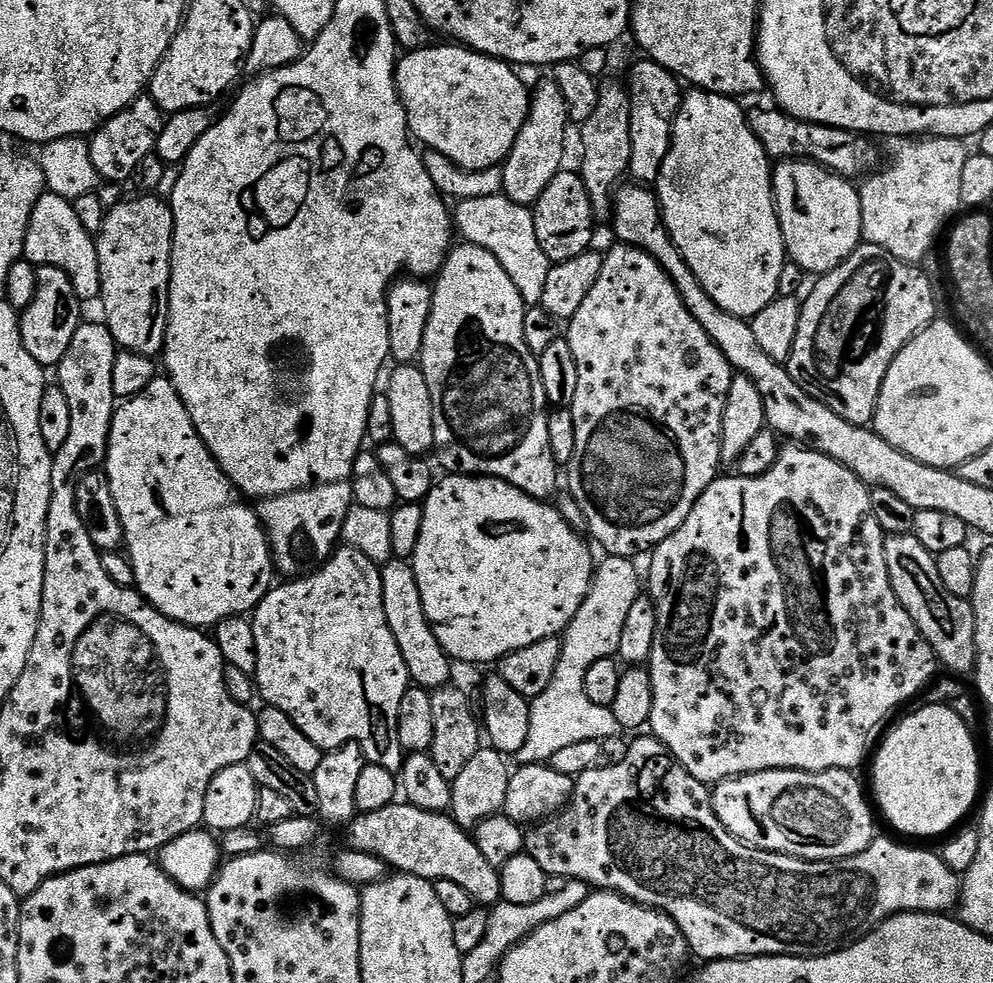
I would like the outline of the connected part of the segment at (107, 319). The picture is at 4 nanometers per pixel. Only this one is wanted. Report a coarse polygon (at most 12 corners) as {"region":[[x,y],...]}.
{"region":[[167,199],[108,208],[95,237],[103,323],[125,352],[164,351]]}

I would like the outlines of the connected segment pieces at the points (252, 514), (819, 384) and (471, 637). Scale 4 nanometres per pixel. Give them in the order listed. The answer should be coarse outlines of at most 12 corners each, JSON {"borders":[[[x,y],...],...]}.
{"borders":[[[157,378],[112,415],[135,591],[201,630],[274,587],[268,533]],[[861,243],[800,305],[788,373],[873,423],[937,319],[919,267]],[[448,474],[410,561],[456,662],[568,629],[589,541],[504,480]]]}

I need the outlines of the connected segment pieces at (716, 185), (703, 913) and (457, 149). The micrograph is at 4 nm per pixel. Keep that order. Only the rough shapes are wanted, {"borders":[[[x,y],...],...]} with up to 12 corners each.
{"borders":[[[681,99],[654,191],[706,294],[751,321],[786,263],[739,99]],[[651,734],[524,852],[701,961],[824,956],[962,880],[892,840],[742,843]],[[452,42],[404,52],[409,133],[467,172],[503,165],[530,88]]]}

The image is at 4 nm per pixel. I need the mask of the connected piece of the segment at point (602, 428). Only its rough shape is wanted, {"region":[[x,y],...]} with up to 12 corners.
{"region":[[641,248],[566,324],[567,491],[651,553],[722,468],[734,369]]}

